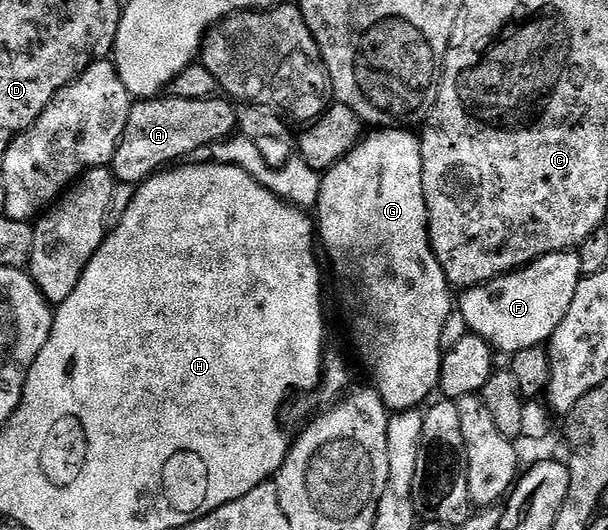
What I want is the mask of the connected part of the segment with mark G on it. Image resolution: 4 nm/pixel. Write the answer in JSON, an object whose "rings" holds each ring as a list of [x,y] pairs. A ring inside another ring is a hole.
{"rings":[[[377,128],[369,133],[372,134],[369,137],[367,134],[333,169],[327,170],[321,176],[320,194],[314,206],[314,221],[318,226],[319,244],[328,252],[328,261],[332,264],[337,279],[340,280],[340,286],[336,289],[337,295],[340,296],[340,305],[344,309],[349,309],[344,321],[348,324],[349,331],[352,332],[352,345],[356,348],[361,363],[368,368],[368,373],[372,376],[373,381],[371,384],[374,386],[376,394],[383,399],[384,406],[390,411],[403,411],[423,406],[429,400],[427,397],[431,393],[437,392],[440,384],[442,327],[446,323],[446,319],[454,312],[454,293],[434,255],[428,238],[428,212],[422,191],[422,155],[420,154],[419,136],[408,129]]]}

